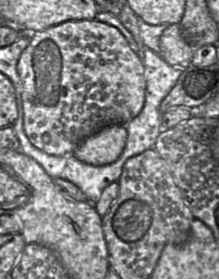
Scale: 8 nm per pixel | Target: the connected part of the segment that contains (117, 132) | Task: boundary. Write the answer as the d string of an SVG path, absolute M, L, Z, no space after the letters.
M113 124L84 139L73 154L83 163L104 166L115 162L120 157L126 142L126 125Z

